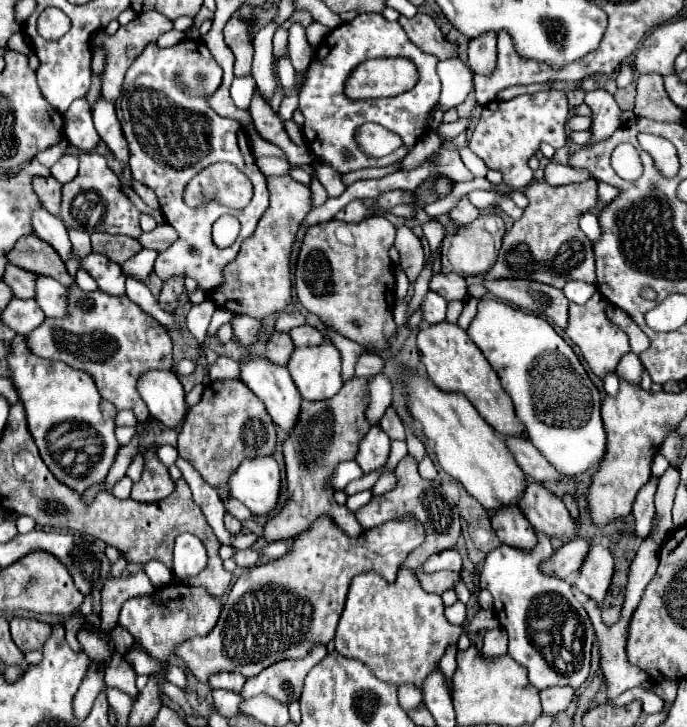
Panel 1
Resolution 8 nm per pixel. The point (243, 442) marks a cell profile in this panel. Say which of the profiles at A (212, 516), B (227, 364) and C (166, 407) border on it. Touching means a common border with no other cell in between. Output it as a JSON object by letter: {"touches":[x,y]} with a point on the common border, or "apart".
{"A":{"touches":[202,476]},"B":{"touches":[225,378]},"C":{"touches":[182,418]}}

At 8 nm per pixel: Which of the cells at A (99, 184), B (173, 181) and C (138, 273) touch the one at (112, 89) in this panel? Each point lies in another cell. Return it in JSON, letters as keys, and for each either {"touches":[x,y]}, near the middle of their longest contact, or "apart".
{"A":"apart","B":{"touches":[129,67]},"C":"apart"}

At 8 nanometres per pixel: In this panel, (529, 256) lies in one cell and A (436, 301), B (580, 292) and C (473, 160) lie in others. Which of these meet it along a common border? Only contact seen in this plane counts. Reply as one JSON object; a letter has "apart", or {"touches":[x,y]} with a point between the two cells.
{"A":"apart","B":{"touches":[579,280]},"C":"apart"}

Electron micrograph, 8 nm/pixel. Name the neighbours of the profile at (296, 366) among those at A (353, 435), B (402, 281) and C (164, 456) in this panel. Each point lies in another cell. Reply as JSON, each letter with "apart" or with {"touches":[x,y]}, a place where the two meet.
{"A":{"touches":[323,399]},"B":"apart","C":"apart"}

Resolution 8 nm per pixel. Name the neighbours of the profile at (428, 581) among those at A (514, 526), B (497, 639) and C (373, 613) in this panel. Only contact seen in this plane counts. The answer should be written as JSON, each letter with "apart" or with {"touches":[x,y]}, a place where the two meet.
{"A":"apart","B":"apart","C":{"touches":[423,587]}}

